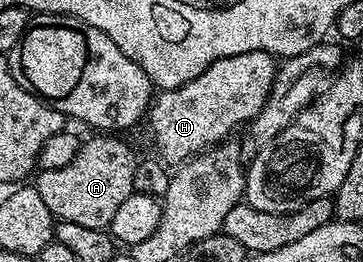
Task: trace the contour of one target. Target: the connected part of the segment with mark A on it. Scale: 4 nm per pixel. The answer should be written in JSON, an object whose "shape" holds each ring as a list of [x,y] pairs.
{"shape":[[[92,135],[81,144],[78,155],[61,169],[40,169],[34,177],[34,188],[50,207],[56,221],[79,223],[82,227],[107,230],[118,207],[134,192],[134,171],[138,157],[116,135]]]}

